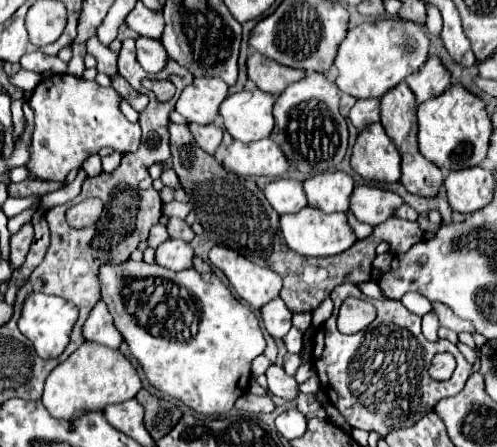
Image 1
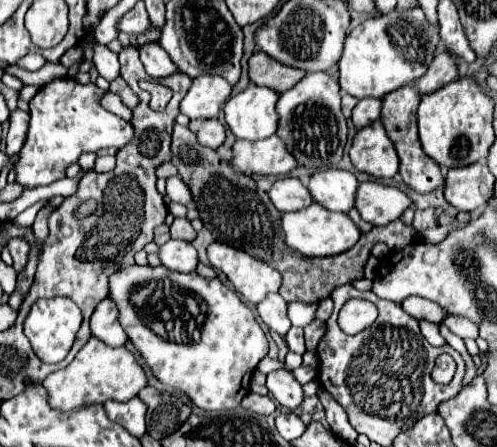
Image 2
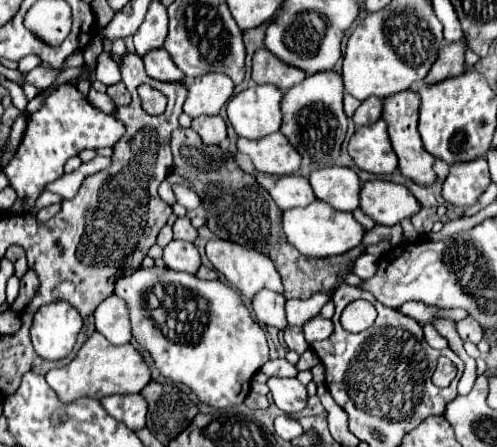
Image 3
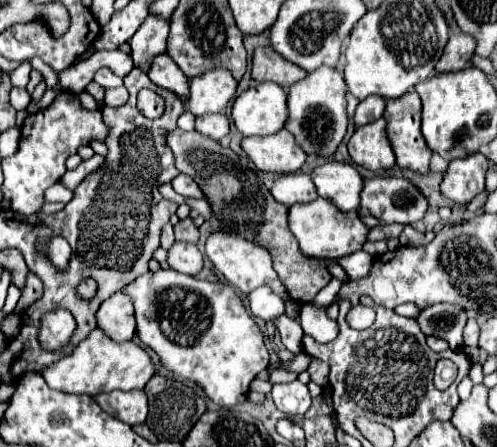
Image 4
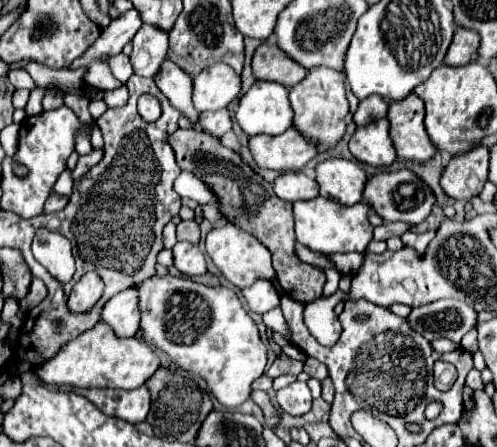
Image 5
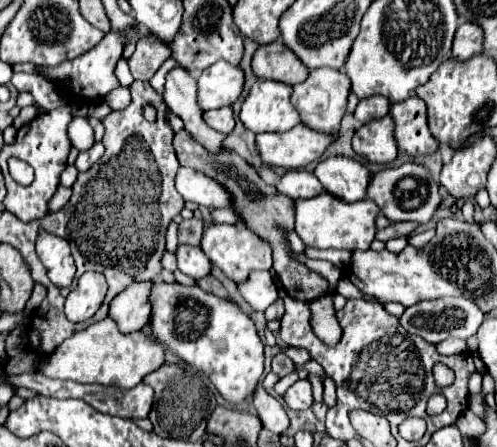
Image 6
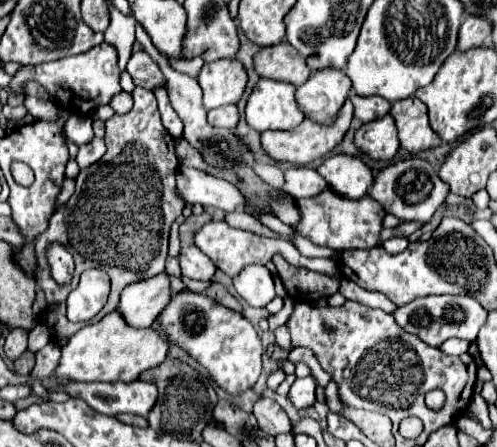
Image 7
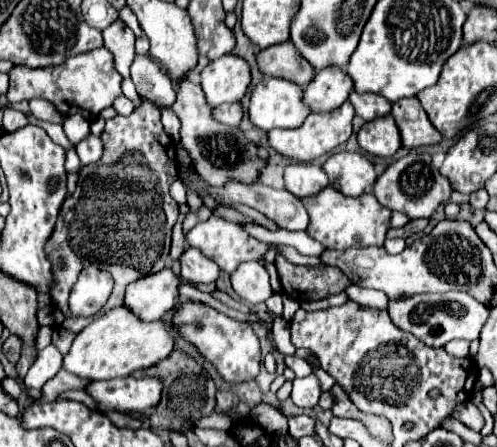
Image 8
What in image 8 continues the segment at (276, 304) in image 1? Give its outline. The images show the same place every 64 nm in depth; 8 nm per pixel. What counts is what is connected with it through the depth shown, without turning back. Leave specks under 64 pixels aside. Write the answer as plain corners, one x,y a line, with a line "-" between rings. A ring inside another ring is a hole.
260,262
240,264
240,268
232,274
232,288
242,300
250,304
262,304
274,294
270,276

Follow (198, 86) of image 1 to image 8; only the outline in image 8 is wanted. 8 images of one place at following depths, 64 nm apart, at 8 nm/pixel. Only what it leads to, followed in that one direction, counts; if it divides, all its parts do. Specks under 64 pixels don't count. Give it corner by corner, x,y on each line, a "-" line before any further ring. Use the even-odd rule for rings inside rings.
228,54
212,60
202,72
202,90
208,106
216,108
224,102
240,102
250,84
250,68
246,60

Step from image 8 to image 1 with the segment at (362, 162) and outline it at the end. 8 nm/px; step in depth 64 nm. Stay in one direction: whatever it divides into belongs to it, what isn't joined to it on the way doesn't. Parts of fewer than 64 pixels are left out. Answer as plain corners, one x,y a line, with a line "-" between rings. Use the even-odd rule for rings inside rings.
326,172
304,180
308,206
318,208
326,214
348,212
352,190
354,190
354,180
344,172

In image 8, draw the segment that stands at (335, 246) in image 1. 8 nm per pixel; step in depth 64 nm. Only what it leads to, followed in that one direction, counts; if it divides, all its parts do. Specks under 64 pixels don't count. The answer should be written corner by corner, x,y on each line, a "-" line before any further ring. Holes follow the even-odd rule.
326,186
322,192
316,196
308,196
302,200
310,224
306,234
314,240
318,240
324,248
334,248
334,250
346,250
352,246
366,248
366,246
382,246
386,240
386,230
388,230
388,220
390,220
390,210
380,206
374,194
364,194
358,198
344,196
332,186

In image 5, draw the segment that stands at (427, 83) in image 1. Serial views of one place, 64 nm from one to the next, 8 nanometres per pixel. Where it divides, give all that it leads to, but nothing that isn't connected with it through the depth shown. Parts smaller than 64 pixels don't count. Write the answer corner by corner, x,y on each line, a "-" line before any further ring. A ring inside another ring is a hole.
458,28
454,32
452,44
444,56
444,64
446,66
466,66
476,58
476,50
478,50
480,38
476,36
476,32
466,30
466,28

